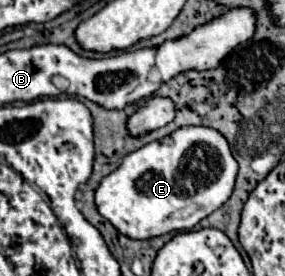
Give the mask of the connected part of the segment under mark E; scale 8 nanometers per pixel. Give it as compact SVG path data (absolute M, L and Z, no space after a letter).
M179 128L171 136L127 154L121 166L101 180L95 190L95 206L117 232L133 240L185 232L229 200L237 168L227 140L217 130Z

